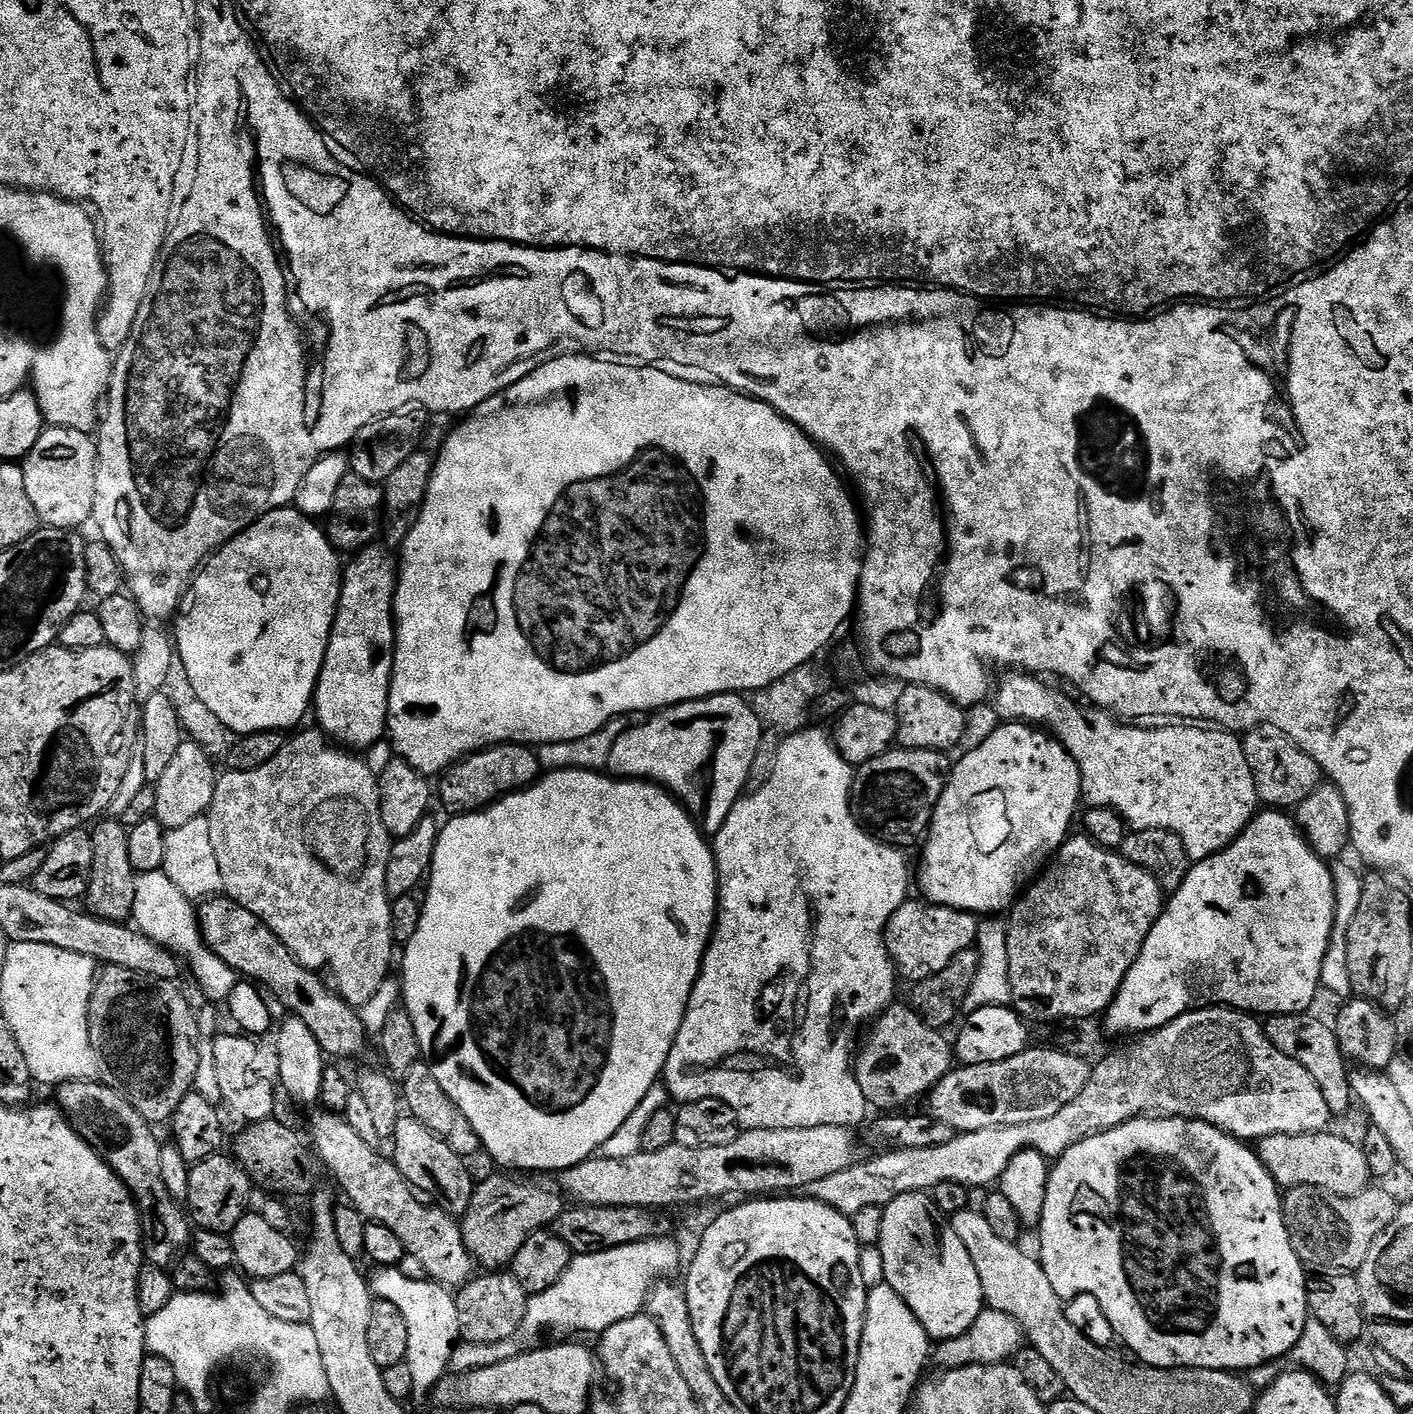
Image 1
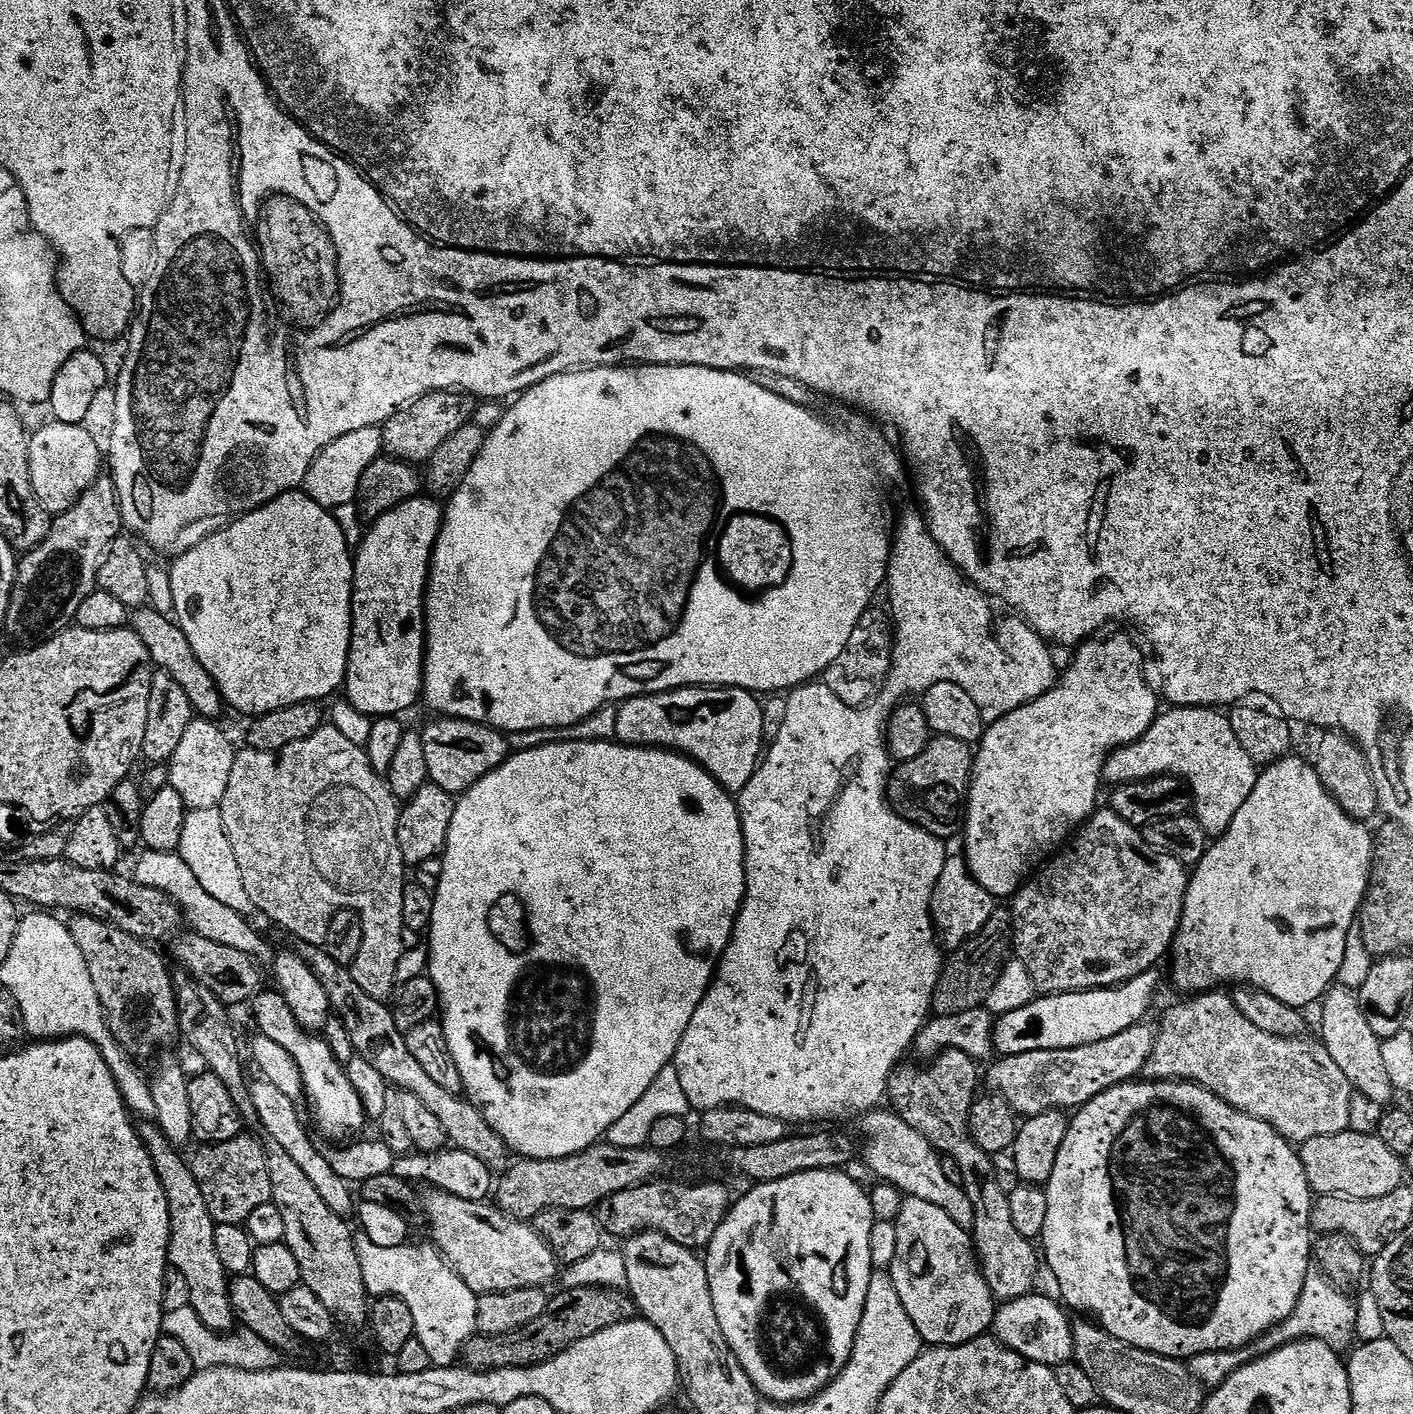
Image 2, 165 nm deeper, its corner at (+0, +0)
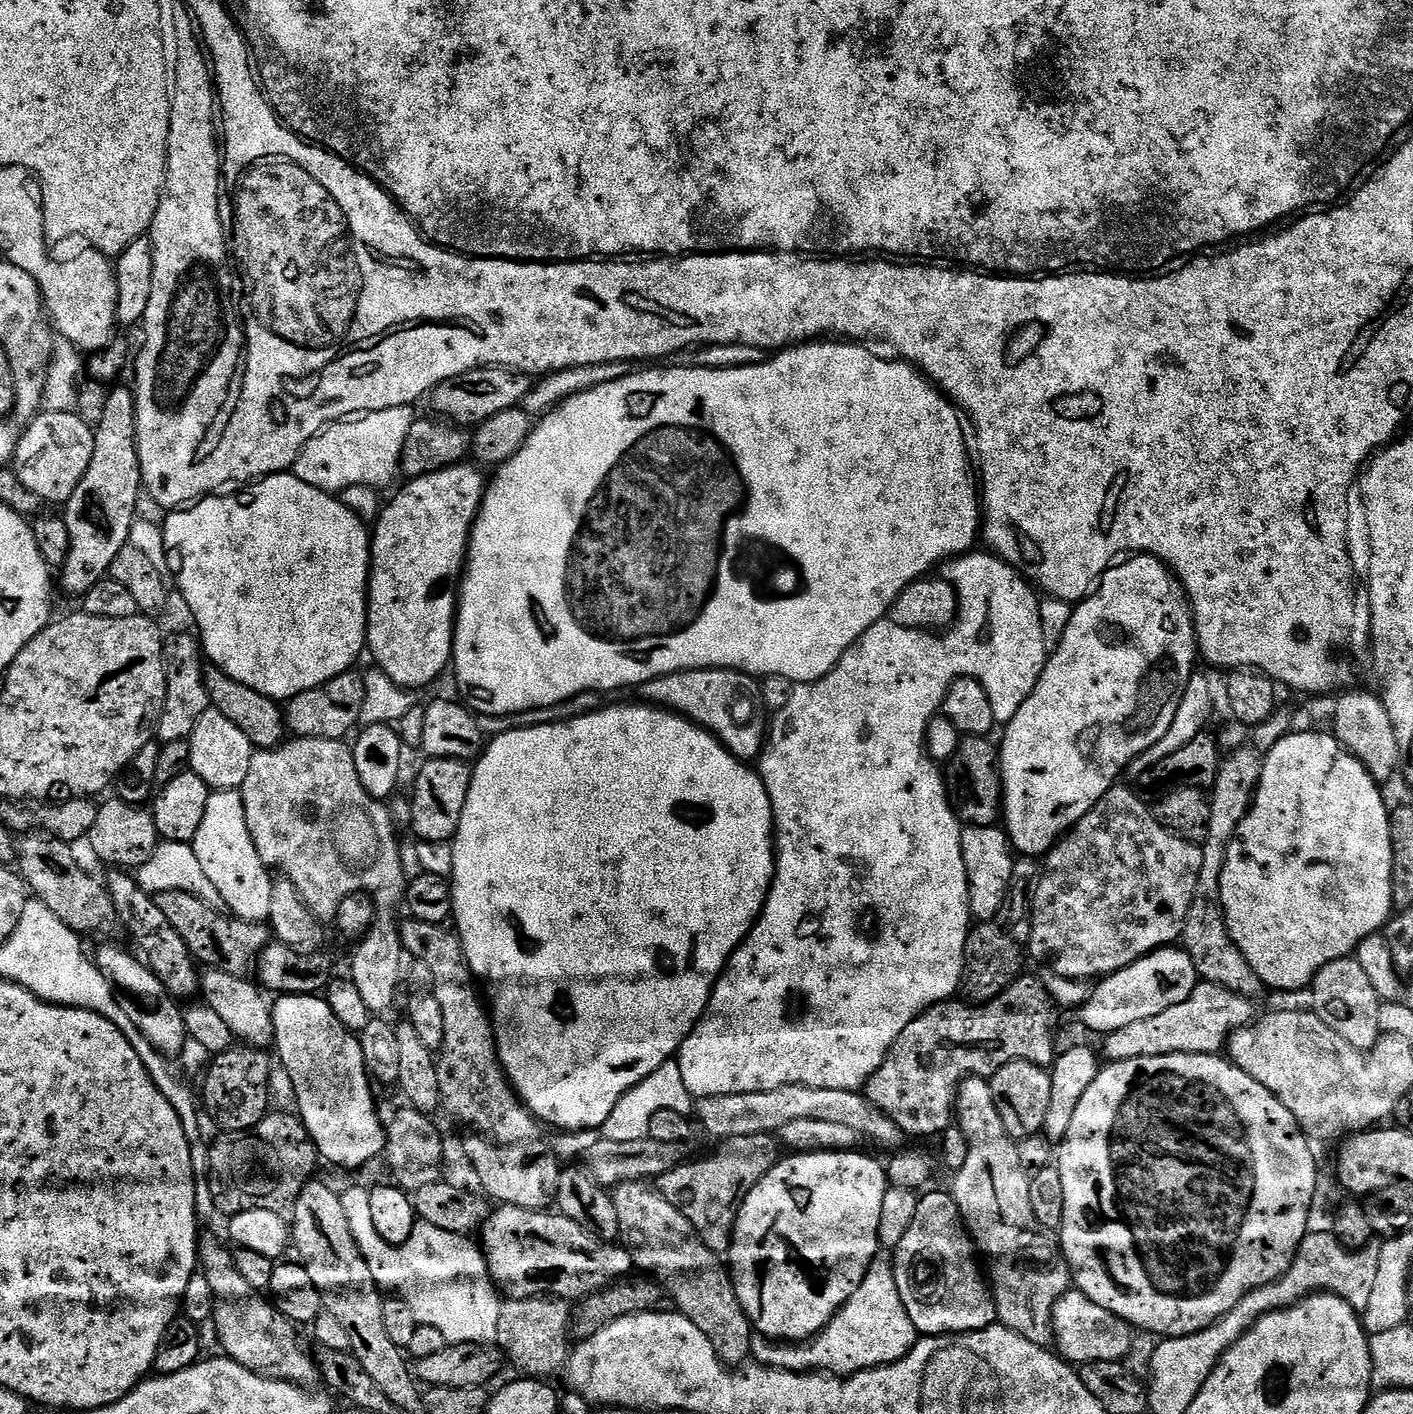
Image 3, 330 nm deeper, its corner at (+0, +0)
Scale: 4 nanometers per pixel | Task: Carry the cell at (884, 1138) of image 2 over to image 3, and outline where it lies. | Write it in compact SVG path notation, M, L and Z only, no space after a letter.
M787 1084L778 1086L774 1090L762 1090L761 1092L746 1092L744 1094L726 1094L725 1096L705 1096L695 1105L694 1116L700 1124L712 1136L717 1136L717 1141L723 1142L735 1136L767 1136L779 1133L780 1128L786 1126L792 1119L812 1118L829 1122L840 1122L856 1128L864 1135L864 1140L873 1140L880 1148L892 1148L896 1150L905 1143L906 1137L903 1130L895 1124L882 1110L878 1110L871 1104L867 1096L853 1090L830 1090L829 1088L815 1088L805 1084Z

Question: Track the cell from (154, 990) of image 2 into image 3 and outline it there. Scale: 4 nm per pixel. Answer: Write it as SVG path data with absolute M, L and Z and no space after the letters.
M28 834L18 844L19 875L30 889L31 895L40 900L66 926L70 926L77 934L84 932L100 932L108 928L116 920L116 911L112 905L112 897L103 883L100 884L76 861L73 850L67 843L57 838L43 840L40 836Z

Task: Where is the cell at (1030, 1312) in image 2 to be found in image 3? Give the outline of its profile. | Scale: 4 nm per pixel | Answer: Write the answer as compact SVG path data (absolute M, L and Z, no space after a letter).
M1078 1290L1064 1292L1052 1311L1052 1335L1059 1355L1065 1361L1079 1366L1099 1360L1123 1361L1132 1348L1133 1329L1110 1310L1098 1306Z

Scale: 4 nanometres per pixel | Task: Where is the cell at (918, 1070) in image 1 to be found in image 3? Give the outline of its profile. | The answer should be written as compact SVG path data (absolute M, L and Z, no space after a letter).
M968 1076L960 1081L956 1093L954 1120L962 1134L966 1134L968 1163L966 1170L955 1173L956 1185L950 1188L950 1195L960 1207L964 1227L986 1265L986 1279L996 1302L996 1319L1004 1327L1014 1330L1014 1334L1035 1344L1047 1345L1053 1339L1052 1311L1058 1298L1062 1298L1064 1292L1069 1291L1073 1283L1072 1273L1068 1261L1064 1259L1064 1249L1060 1246L1057 1233L1044 1228L1035 1217L1030 1204L1029 1171L1019 1162L1017 1141L1013 1140L1011 1134L1002 1126L998 1106L994 1106L991 1083L985 1077Z

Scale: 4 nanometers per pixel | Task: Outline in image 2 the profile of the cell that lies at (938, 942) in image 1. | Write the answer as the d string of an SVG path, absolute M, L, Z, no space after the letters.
M949 855L946 866L942 866L942 874L938 874L938 882L932 895L932 922L936 926L936 935L943 947L955 950L967 940L977 939L980 932L992 920L996 912L997 897L991 896L986 889L972 877L968 861L963 855Z

